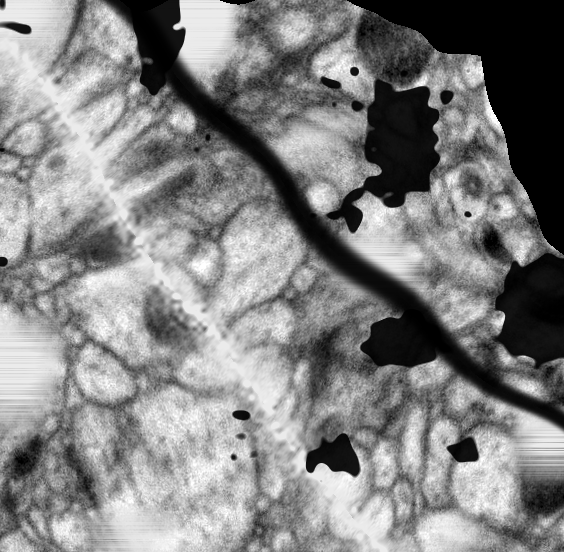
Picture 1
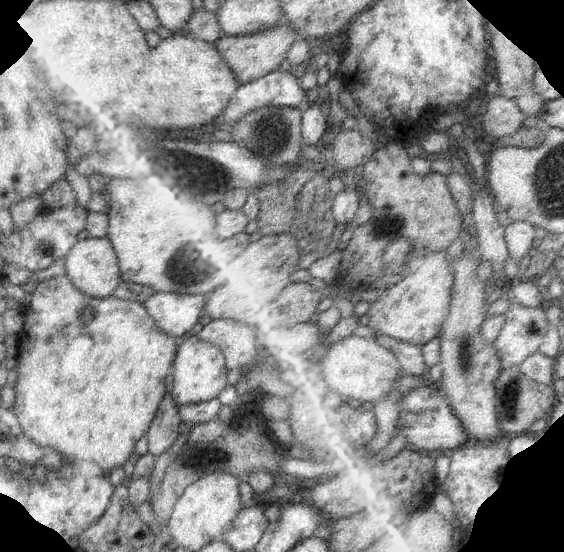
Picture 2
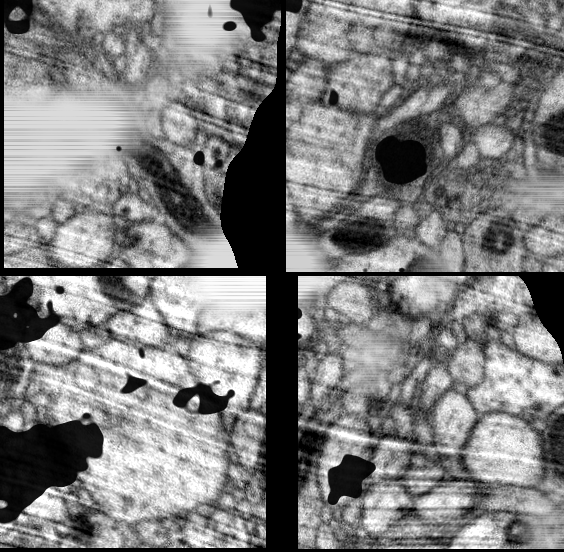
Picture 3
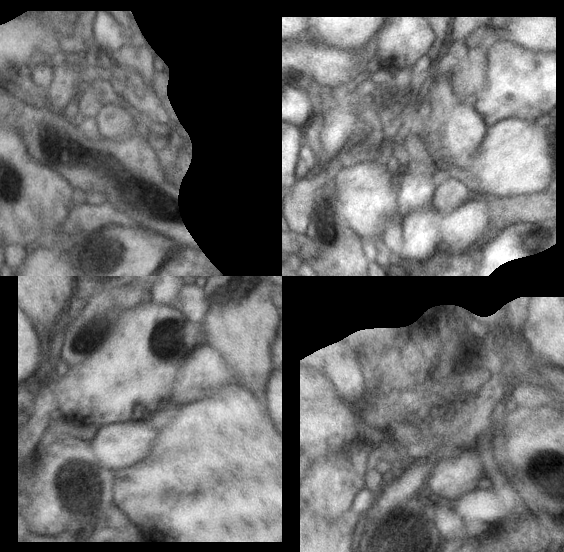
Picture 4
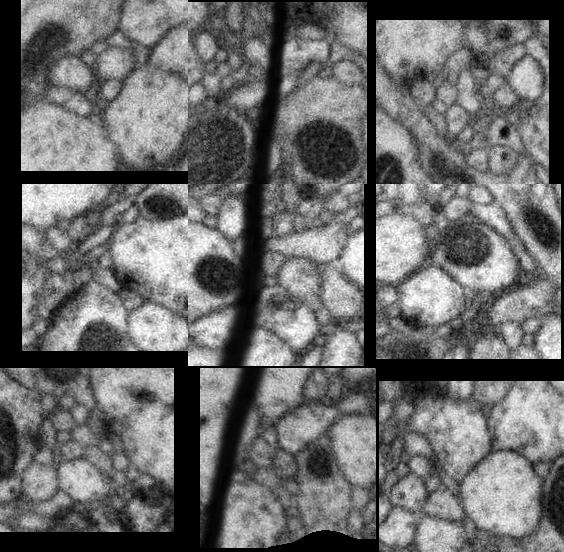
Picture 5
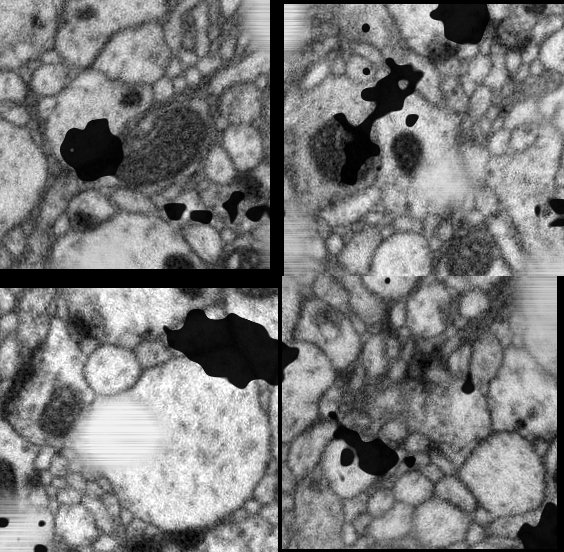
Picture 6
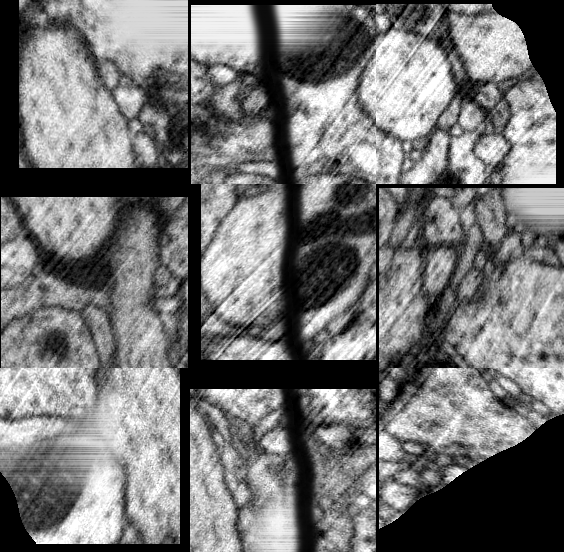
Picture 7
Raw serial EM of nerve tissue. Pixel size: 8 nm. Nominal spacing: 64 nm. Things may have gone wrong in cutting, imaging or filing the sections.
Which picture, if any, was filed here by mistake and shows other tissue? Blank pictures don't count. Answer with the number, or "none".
7

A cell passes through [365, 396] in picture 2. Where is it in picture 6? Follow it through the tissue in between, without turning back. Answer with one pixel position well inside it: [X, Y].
[403, 269]

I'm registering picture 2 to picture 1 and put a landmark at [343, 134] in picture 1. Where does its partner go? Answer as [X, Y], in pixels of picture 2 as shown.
[464, 215]

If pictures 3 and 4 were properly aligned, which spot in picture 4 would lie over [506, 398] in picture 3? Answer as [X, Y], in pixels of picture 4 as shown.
[514, 99]

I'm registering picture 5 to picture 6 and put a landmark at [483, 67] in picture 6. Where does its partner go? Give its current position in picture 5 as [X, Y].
[452, 90]

